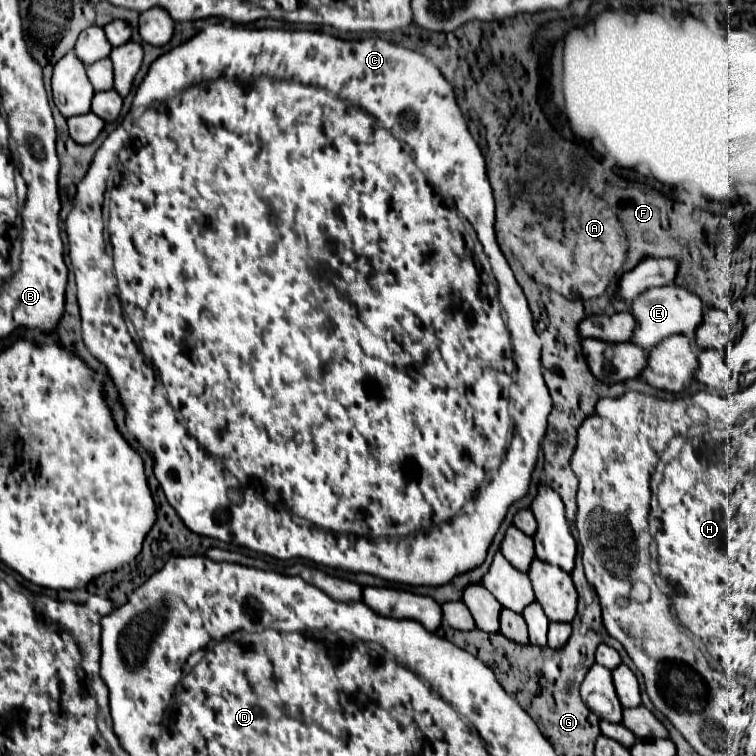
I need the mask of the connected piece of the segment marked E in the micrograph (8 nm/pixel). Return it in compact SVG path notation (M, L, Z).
M668 284L668 286L662 286L662 288L648 288L640 296L636 296L630 302L628 312L636 318L636 328L632 332L630 342L648 350L648 348L652 348L654 344L658 344L660 340L664 340L666 336L672 336L672 334L692 336L694 328L698 328L698 324L702 322L704 304L698 296L694 296L686 288L676 286L676 284Z

